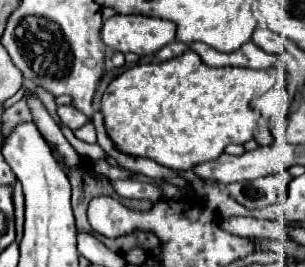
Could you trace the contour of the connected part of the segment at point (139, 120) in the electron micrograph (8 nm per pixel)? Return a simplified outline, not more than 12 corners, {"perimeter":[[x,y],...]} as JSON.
{"perimeter":[[187,50],[103,94],[115,146],[173,170],[253,138],[285,64]]}

